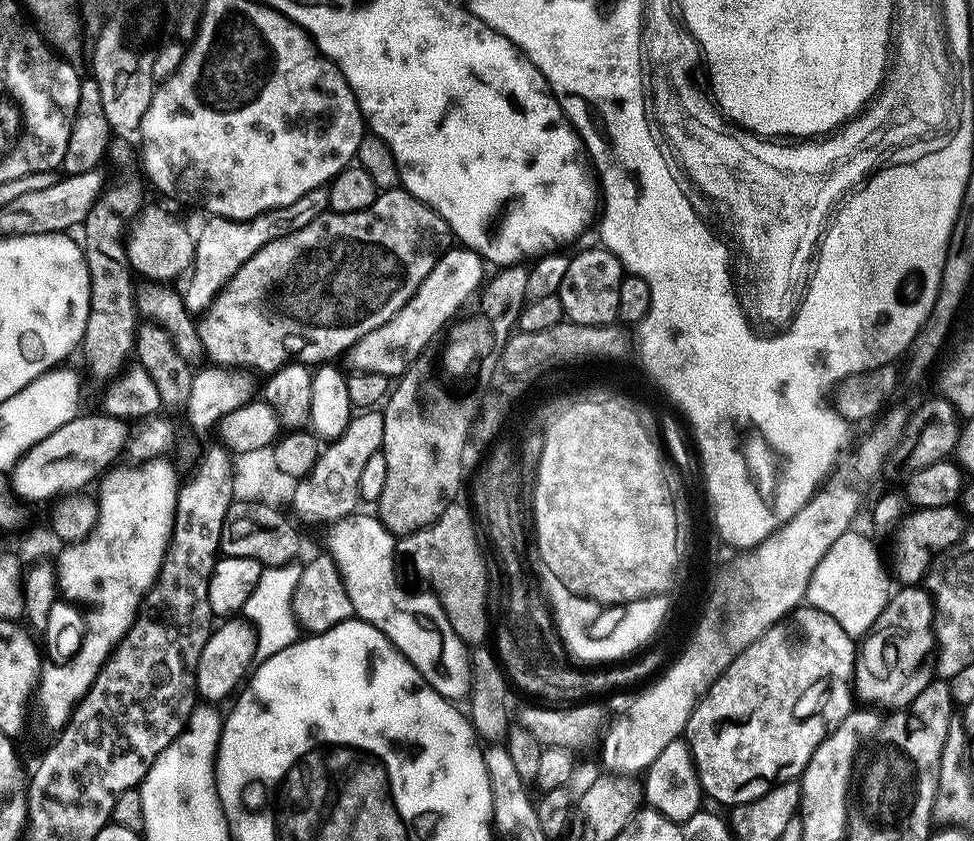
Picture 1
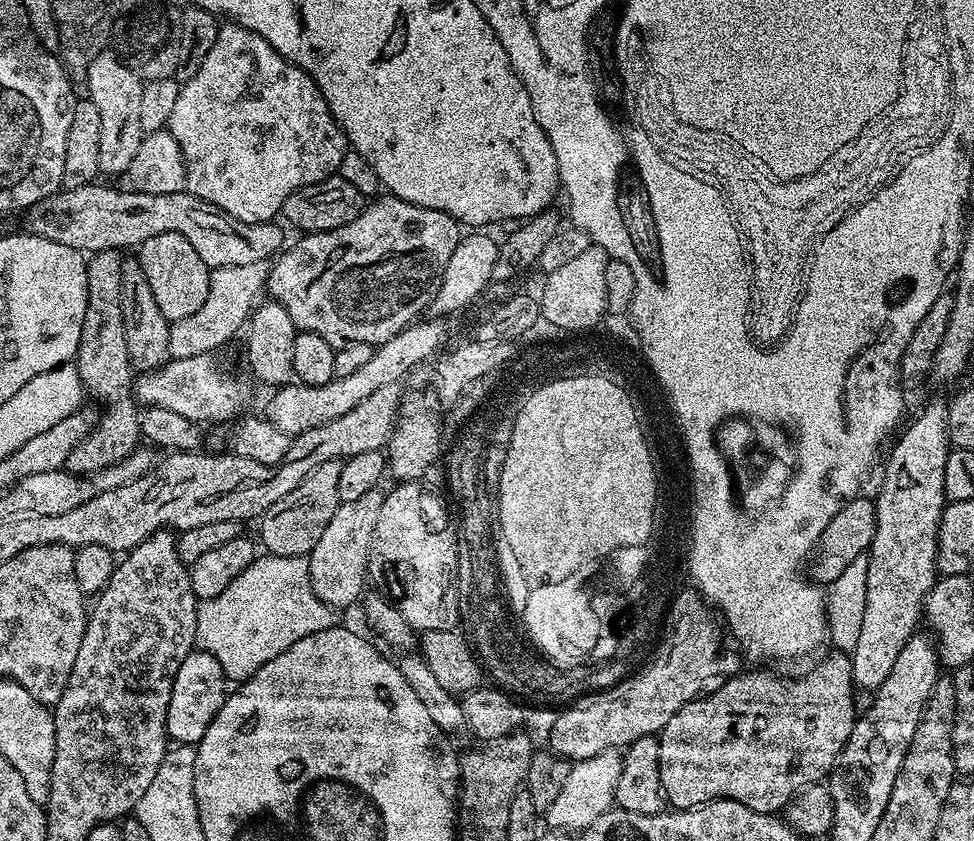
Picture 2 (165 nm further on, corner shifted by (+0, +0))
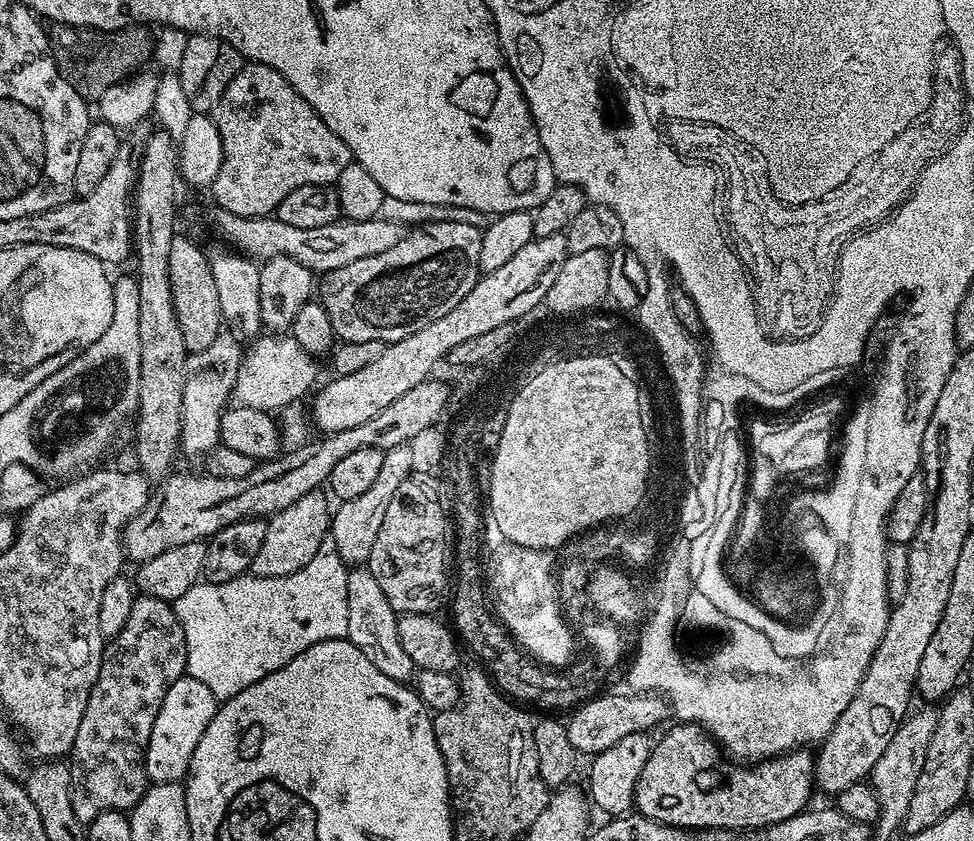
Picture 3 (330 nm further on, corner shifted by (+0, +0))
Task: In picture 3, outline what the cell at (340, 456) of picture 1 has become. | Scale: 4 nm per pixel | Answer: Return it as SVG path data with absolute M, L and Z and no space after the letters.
M317 490L310 494L302 494L298 502L286 506L286 510L275 512L266 520L266 538L262 538L262 546L254 558L250 572L254 576L278 576L294 574L302 570L325 537L330 534L332 512L328 504L328 496Z

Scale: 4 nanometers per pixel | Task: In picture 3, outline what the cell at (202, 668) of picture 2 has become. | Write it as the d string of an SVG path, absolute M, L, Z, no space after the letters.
M185 674L168 687L144 751L144 769L152 784L174 784L187 777L194 746L198 746L202 734L206 734L206 726L210 726L217 707L216 696L210 694L206 682L198 682L198 678Z

